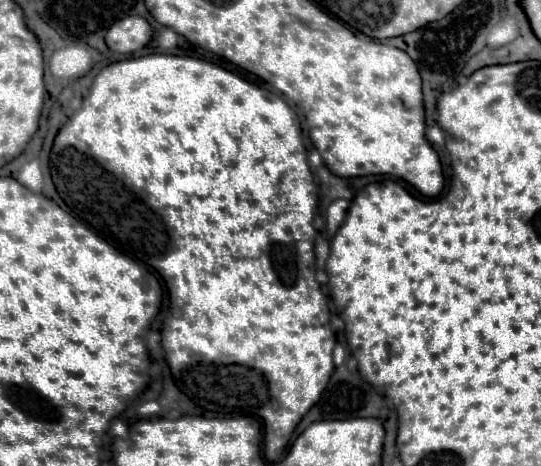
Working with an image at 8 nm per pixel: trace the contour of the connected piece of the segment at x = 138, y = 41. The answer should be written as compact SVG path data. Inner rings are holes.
M126 16L108 30L108 36L104 40L110 52L132 54L142 50L150 38L152 38L152 28L144 18Z

